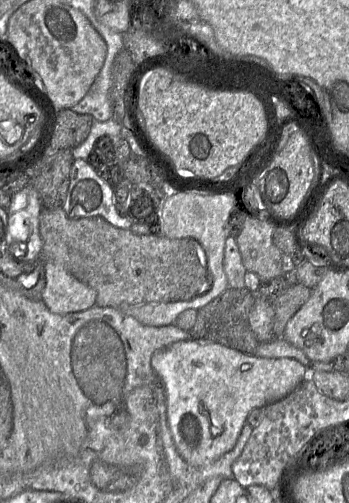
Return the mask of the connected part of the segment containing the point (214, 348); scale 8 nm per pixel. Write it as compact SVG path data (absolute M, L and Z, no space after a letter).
M191 338L156 351L151 366L165 389L167 419L177 451L193 466L209 464L232 450L253 409L283 399L309 377L308 368L294 358L260 357L220 343Z

